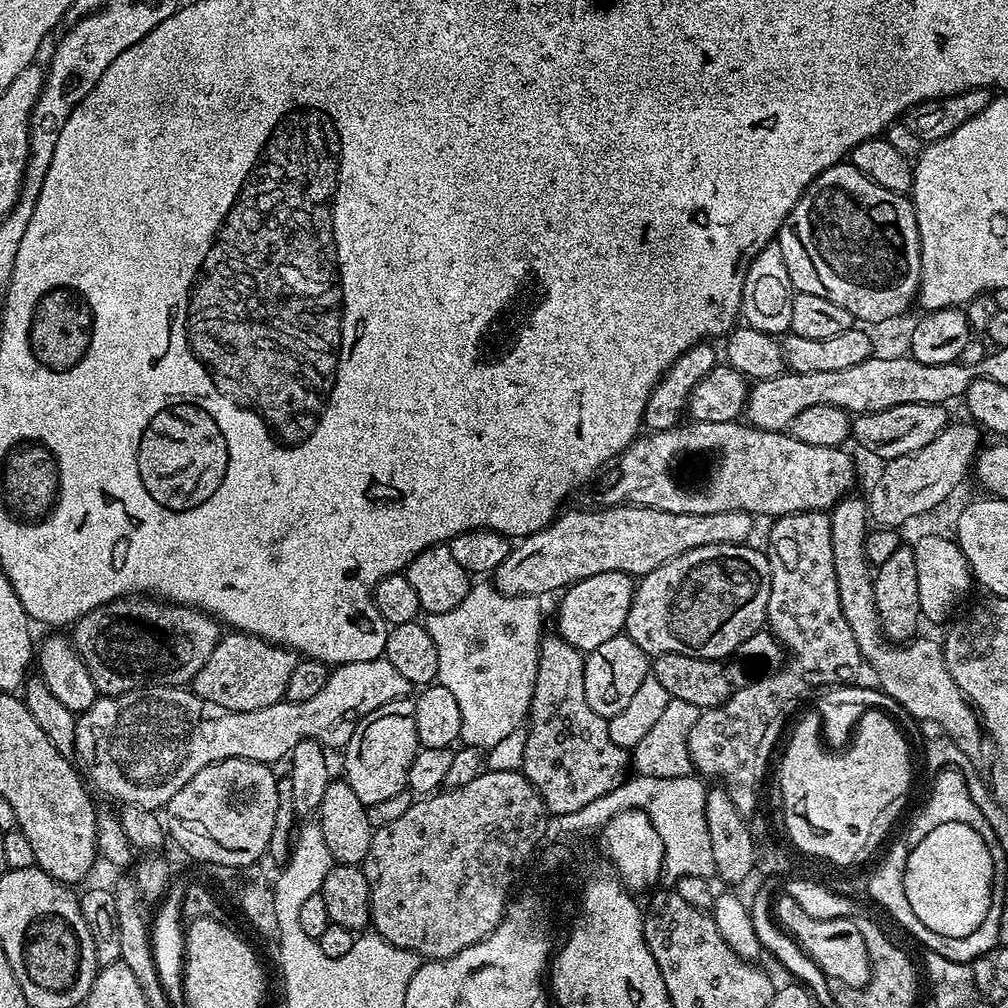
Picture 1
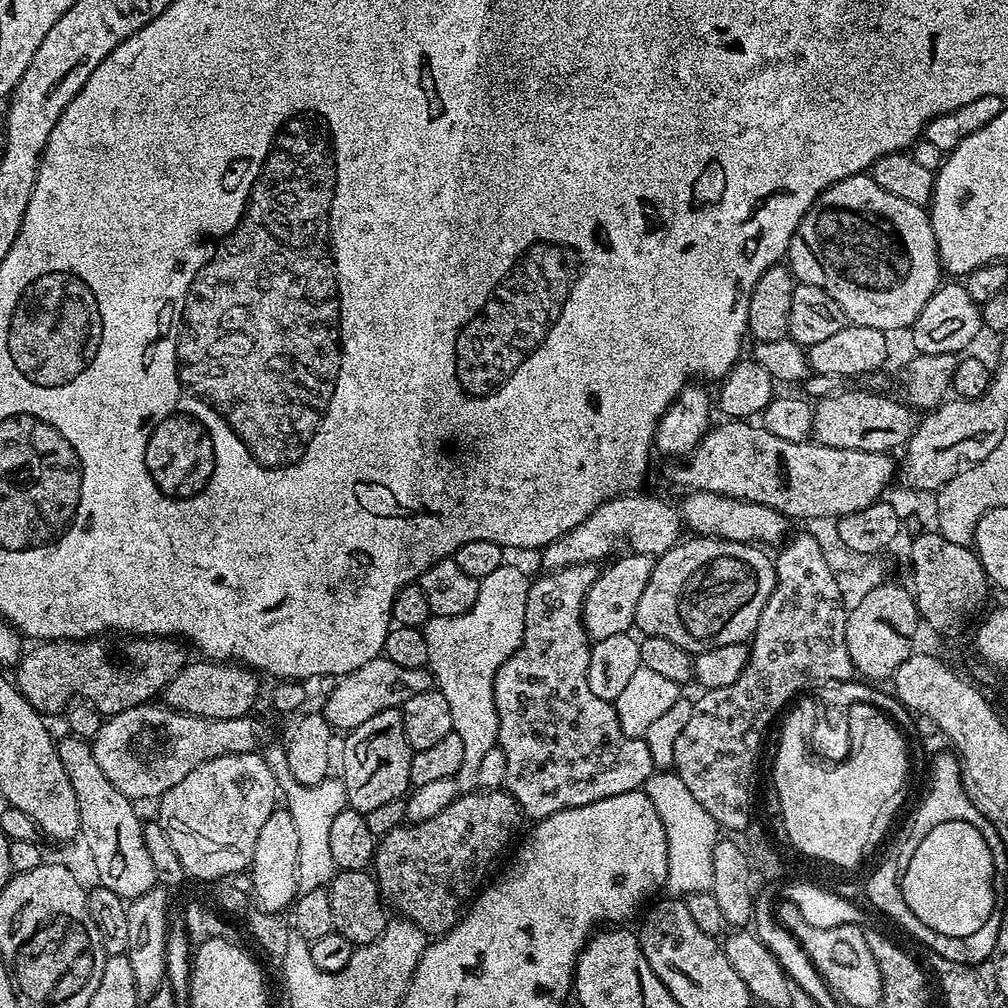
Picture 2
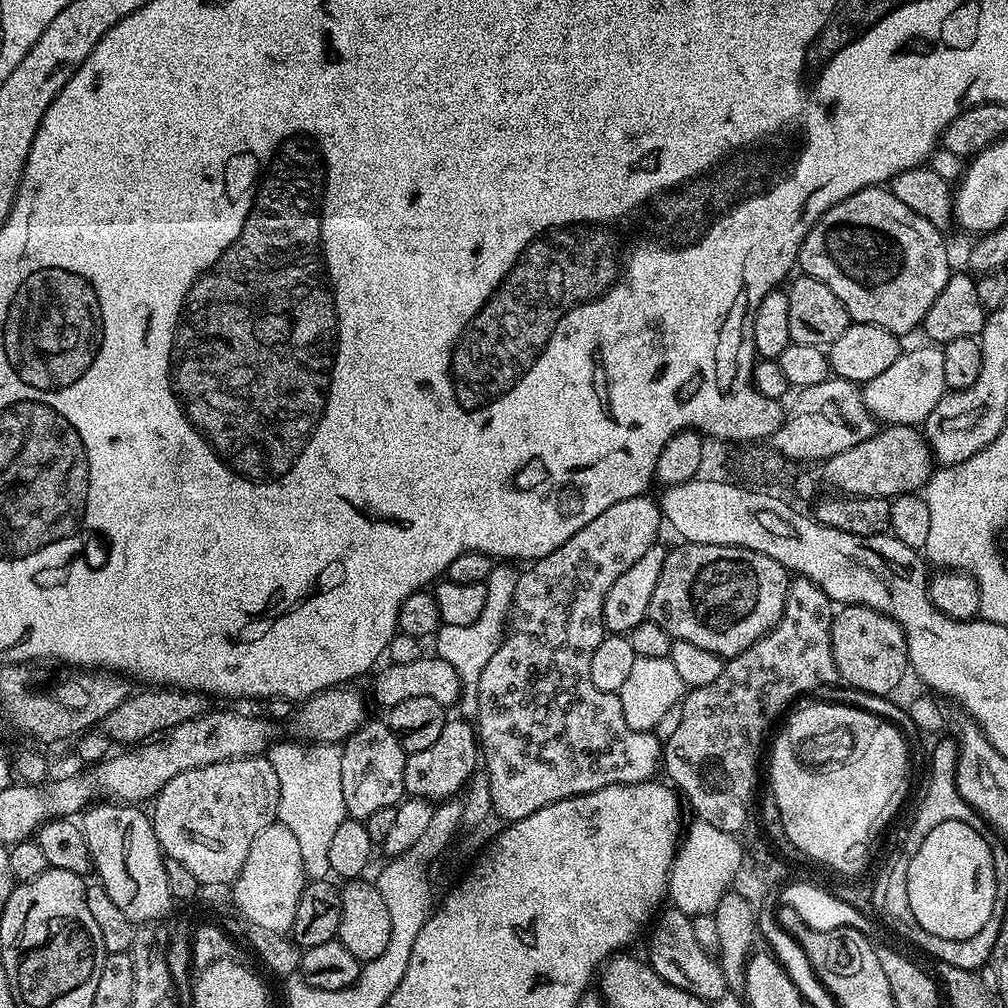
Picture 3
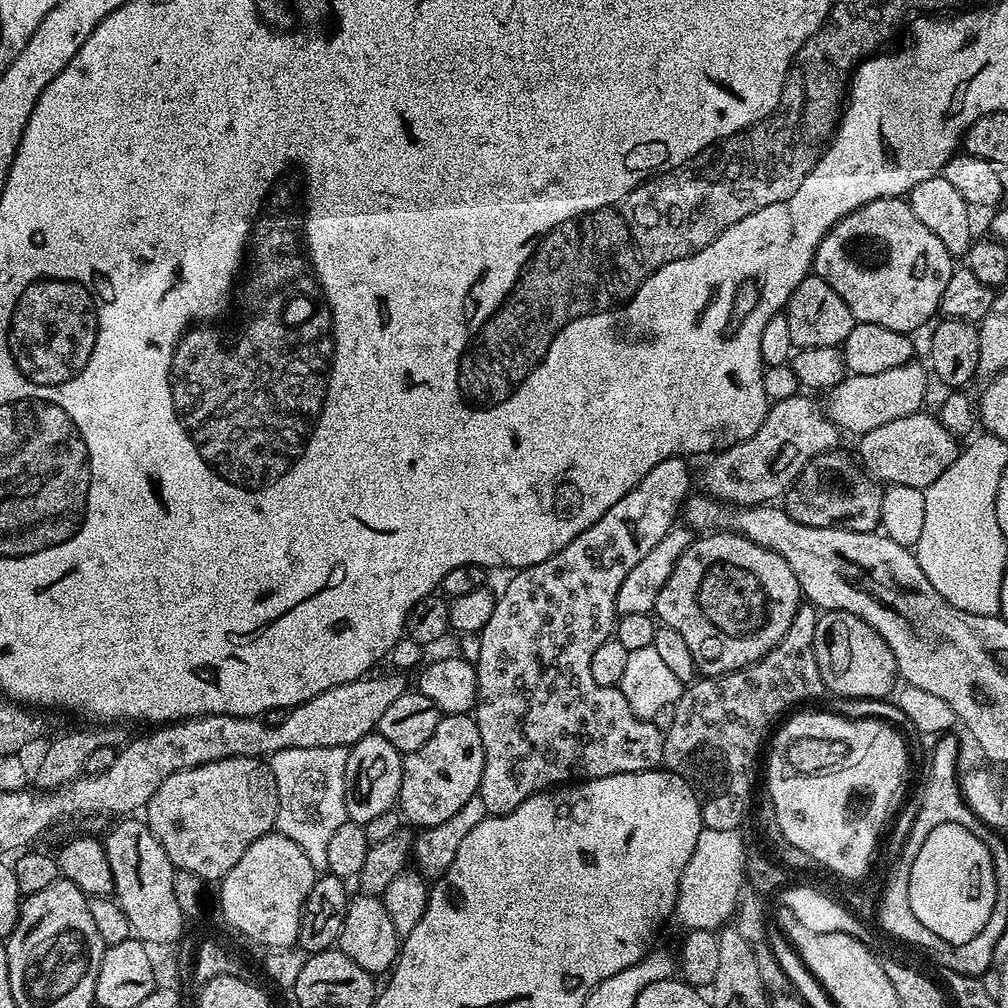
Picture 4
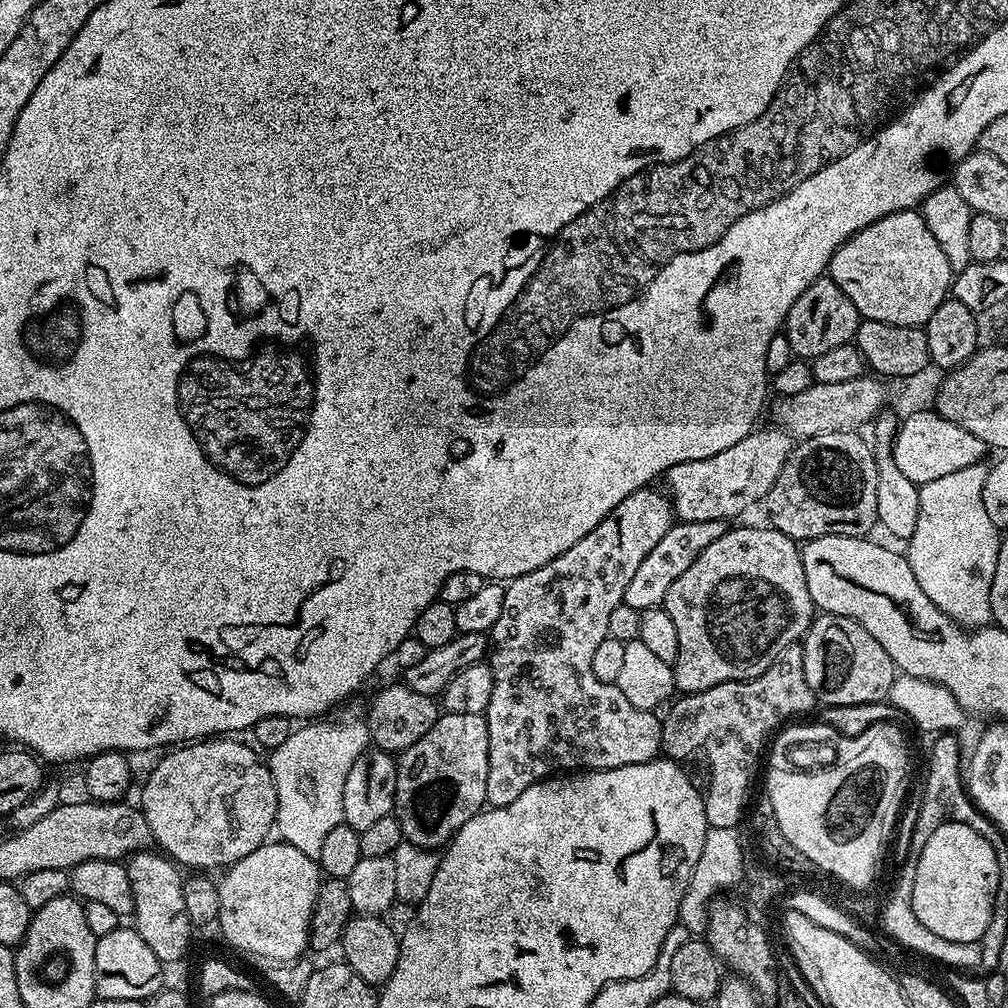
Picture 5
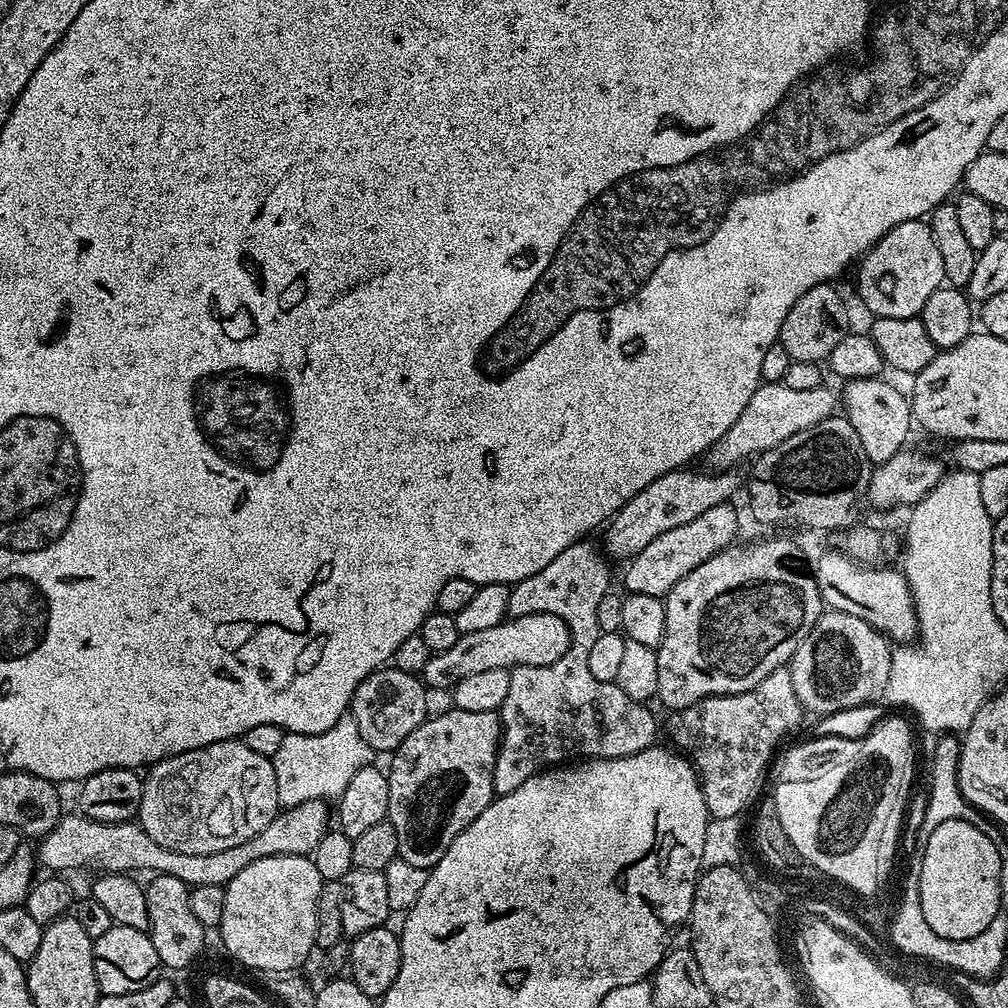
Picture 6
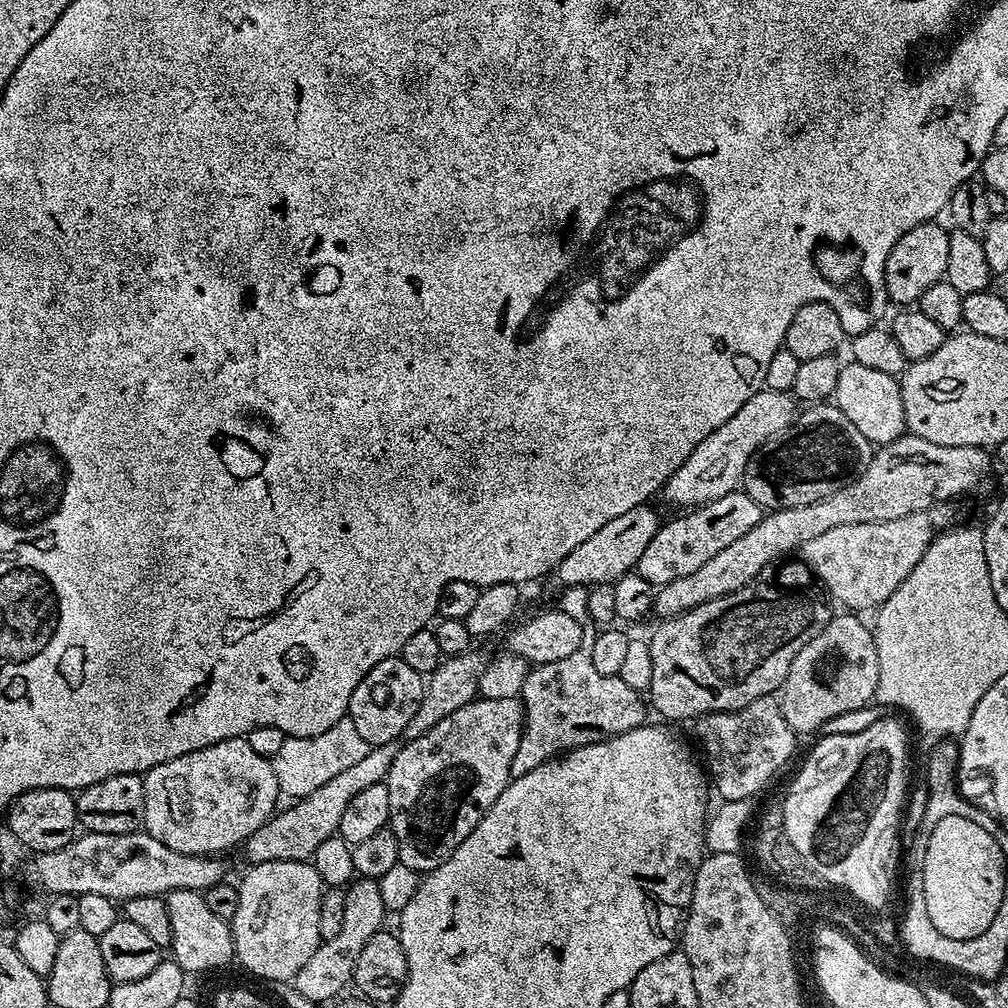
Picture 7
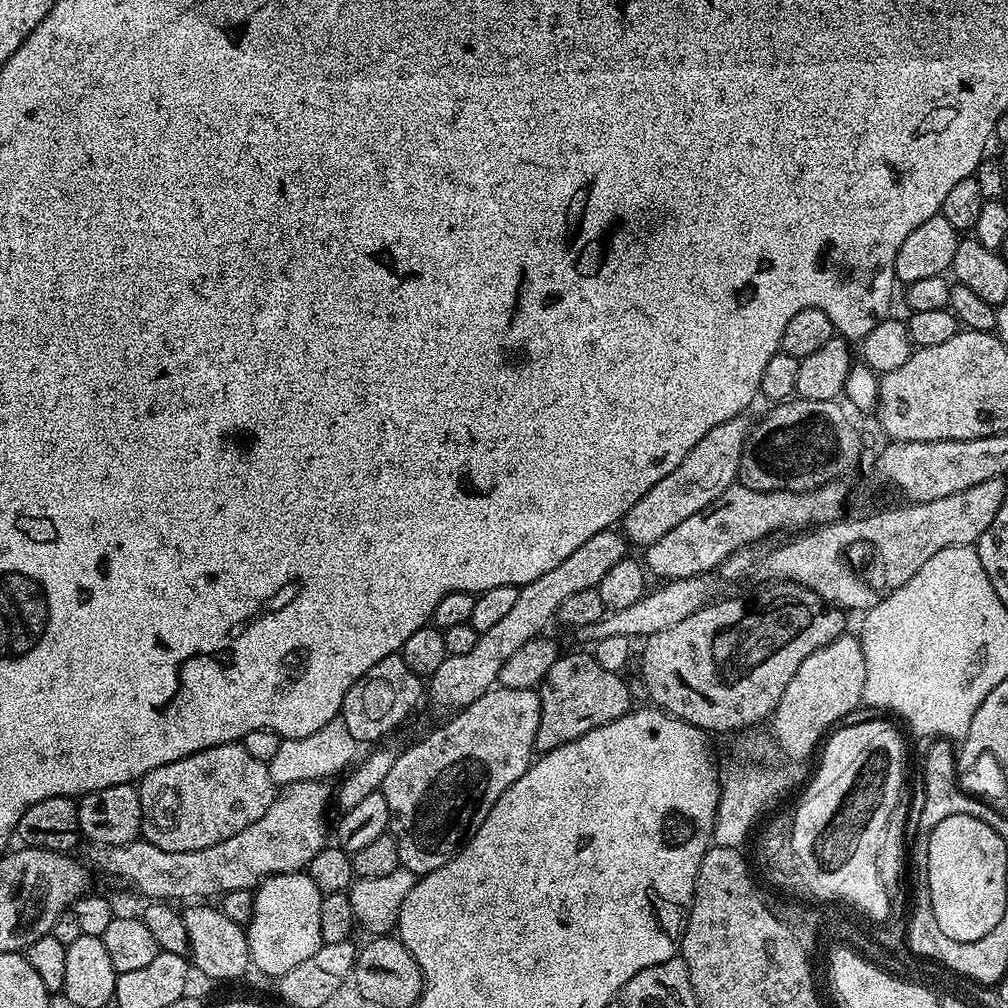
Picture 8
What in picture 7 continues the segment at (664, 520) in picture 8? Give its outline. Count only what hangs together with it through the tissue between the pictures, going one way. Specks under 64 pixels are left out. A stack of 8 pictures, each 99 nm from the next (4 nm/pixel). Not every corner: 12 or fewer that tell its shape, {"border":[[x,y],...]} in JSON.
{"border":[[762,390],[664,483],[676,510],[737,491],[798,404]]}

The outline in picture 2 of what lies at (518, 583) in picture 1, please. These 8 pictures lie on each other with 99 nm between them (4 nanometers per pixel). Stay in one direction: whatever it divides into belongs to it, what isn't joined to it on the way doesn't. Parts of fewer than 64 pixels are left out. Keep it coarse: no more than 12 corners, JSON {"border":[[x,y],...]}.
{"border":[[656,496],[606,501],[542,549],[545,569],[596,564],[619,544],[659,558],[680,513]]}

